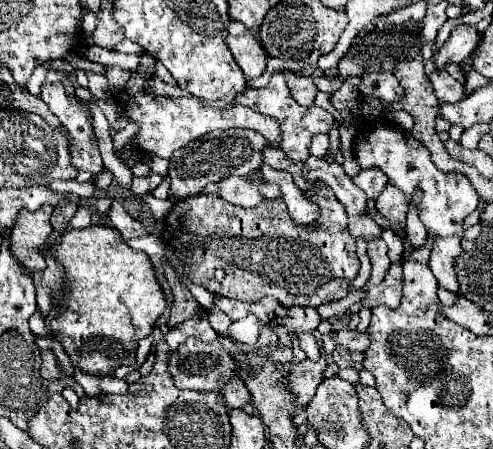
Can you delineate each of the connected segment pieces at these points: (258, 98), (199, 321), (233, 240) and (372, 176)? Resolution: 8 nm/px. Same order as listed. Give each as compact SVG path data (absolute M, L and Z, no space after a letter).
M282 72L272 74L272 78L270 78L270 82L268 82L266 88L244 90L238 96L238 104L244 104L244 106L248 106L248 108L252 108L252 110L256 110L260 114L274 116L276 120L280 120L280 126L282 126L282 144L280 144L280 148L294 162L306 161L309 155L298 154L305 154L313 136L320 134L320 132L326 134L330 130L330 126L332 126L332 114L330 112L326 112L326 110L322 110L318 106L312 106L312 108L298 106L298 102L294 102L294 98L290 98L290 90L286 86L286 80L284 80Z
M200 312L200 314L194 314L194 318L174 326L170 330L170 334L166 334L166 344L176 350L180 346L180 342L186 342L186 338L198 338L202 342L216 342L218 334L214 332L214 328L210 326L210 320L208 320L208 312Z
M326 186L318 192L306 192L314 202L320 204L320 228L298 226L288 210L286 204L280 202L262 202L256 208L240 208L222 202L222 198L214 194L198 194L192 198L176 200L172 212L166 216L166 232L170 238L178 242L176 254L188 252L192 264L184 264L186 276L208 288L216 296L226 296L242 302L258 302L258 298L274 298L282 306L310 306L316 308L326 302L342 300L348 290L350 282L358 276L360 260L356 258L356 240L348 232L348 216L344 206L334 198L332 190Z
M362 170L360 174L354 176L354 182L366 192L368 198L376 200L380 196L380 192L384 190L388 178L386 178L386 174L382 174L382 170Z

